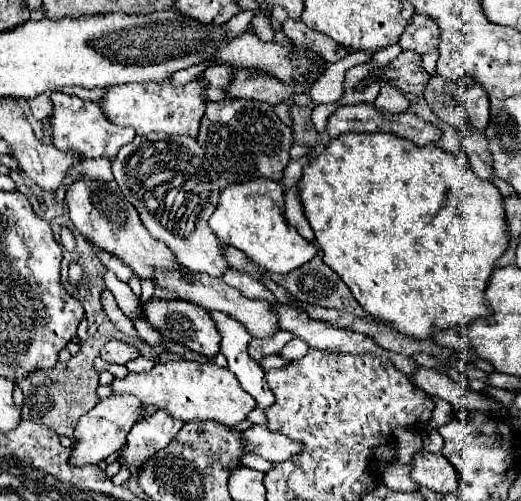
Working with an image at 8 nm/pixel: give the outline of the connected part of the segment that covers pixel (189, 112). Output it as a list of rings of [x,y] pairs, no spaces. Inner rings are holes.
[[[194,79],[188,85],[174,89],[168,81],[162,83],[146,83],[146,85],[116,85],[104,91],[100,99],[100,109],[108,121],[122,127],[132,127],[136,135],[150,133],[166,133],[166,135],[198,135],[198,125],[206,109],[204,87]]]

